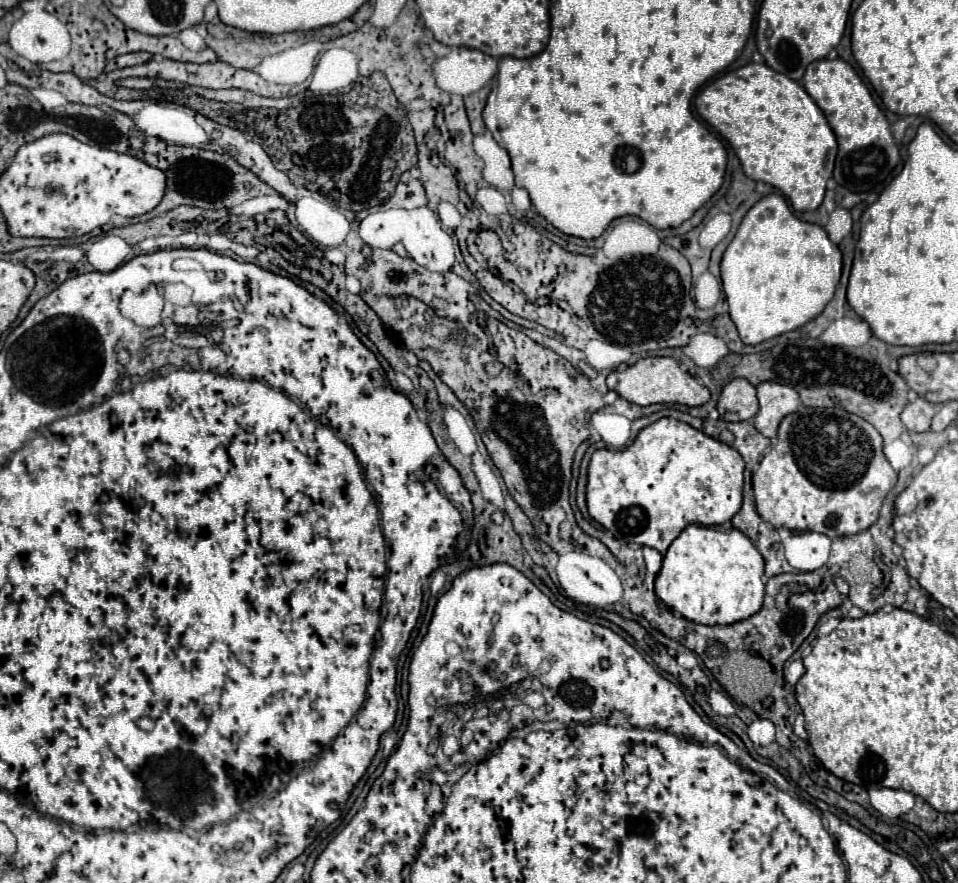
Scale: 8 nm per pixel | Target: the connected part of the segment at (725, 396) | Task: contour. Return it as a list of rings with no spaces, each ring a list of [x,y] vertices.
[[[743,377],[729,381],[721,391],[717,411],[725,421],[747,421],[755,417],[759,411],[755,387]]]

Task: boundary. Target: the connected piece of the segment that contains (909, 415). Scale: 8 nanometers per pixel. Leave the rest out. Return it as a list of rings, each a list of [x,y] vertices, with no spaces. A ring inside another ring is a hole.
[[[917,397],[913,403],[905,405],[905,409],[901,411],[901,421],[909,431],[921,433],[921,431],[929,431],[933,415],[935,415],[935,407],[923,397]]]

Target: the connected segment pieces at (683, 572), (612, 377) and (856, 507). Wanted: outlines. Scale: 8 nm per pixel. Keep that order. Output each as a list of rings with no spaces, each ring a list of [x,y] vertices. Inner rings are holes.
[[[689,525],[671,543],[655,579],[659,599],[689,621],[701,625],[731,625],[749,619],[763,607],[765,561],[753,541],[739,529],[725,531]]]
[[[643,357],[623,371],[611,371],[607,377],[607,387],[617,391],[629,403],[643,407],[651,403],[681,403],[699,407],[705,403],[705,391],[709,391],[705,385],[699,385],[693,375],[681,371],[679,363],[673,357]]]
[[[841,407],[787,415],[779,425],[777,445],[753,473],[757,513],[767,523],[775,529],[817,531],[831,539],[869,529],[895,483],[895,471],[883,455],[881,433]]]

